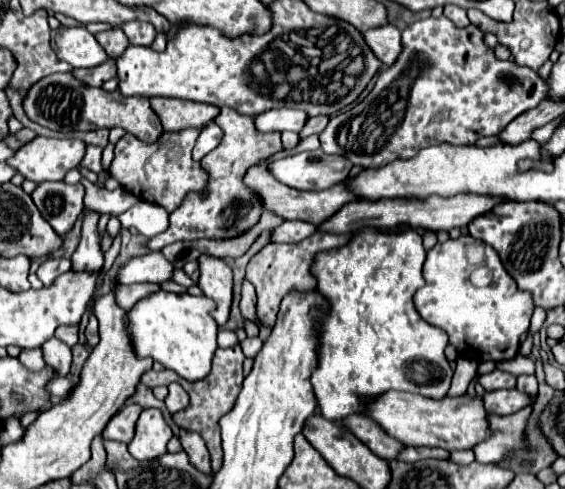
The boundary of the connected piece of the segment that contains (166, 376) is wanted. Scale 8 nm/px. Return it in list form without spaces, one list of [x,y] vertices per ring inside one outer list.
[[[235,345],[235,347],[229,347],[229,349],[217,349],[217,353],[215,353],[215,359],[213,359],[213,369],[211,369],[211,373],[209,373],[209,377],[207,379],[203,379],[203,381],[187,381],[187,379],[179,379],[179,375],[175,375],[175,371],[167,371],[167,369],[163,369],[163,371],[147,371],[147,373],[143,373],[141,375],[141,383],[145,383],[145,385],[169,385],[169,383],[179,383],[187,393],[189,393],[189,397],[191,397],[191,403],[189,403],[189,407],[185,407],[183,411],[179,411],[179,413],[175,413],[173,415],[173,419],[175,419],[175,423],[179,425],[179,427],[183,427],[183,429],[189,429],[189,431],[197,431],[203,439],[205,439],[205,443],[207,443],[207,449],[209,449],[209,453],[211,453],[211,465],[213,465],[213,471],[219,471],[219,467],[221,467],[221,463],[223,463],[223,449],[221,449],[221,435],[219,435],[219,419],[227,413],[227,411],[231,411],[231,407],[235,405],[235,399],[237,399],[237,395],[239,395],[239,391],[241,391],[241,383],[243,383],[243,371],[241,371],[241,365],[243,365],[243,359],[245,359],[245,355],[243,355],[243,351],[241,351],[241,347],[239,345]]]

